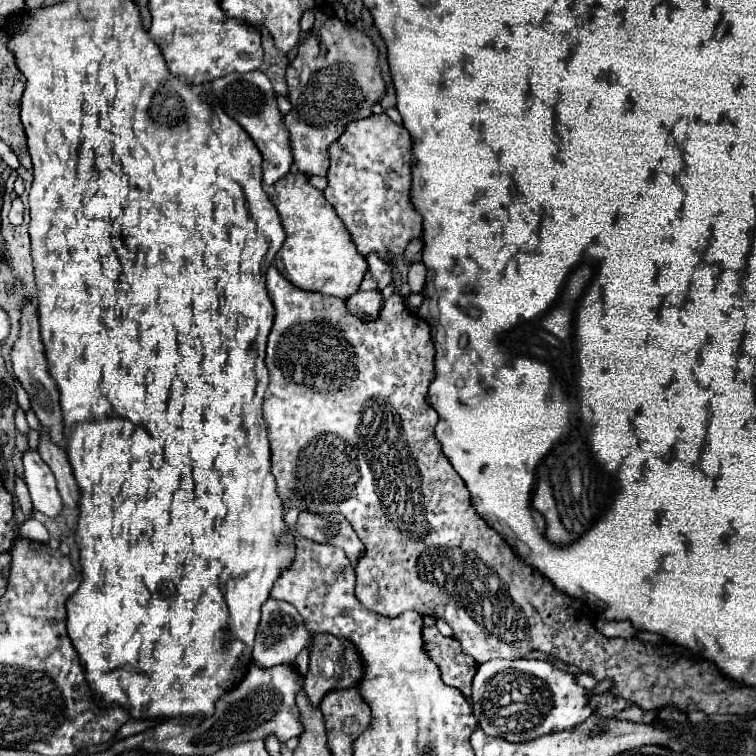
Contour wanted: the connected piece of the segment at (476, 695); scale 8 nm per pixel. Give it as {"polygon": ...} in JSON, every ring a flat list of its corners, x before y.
{"polygon":[[496,659,482,663,472,681,472,709,486,735,508,743,524,743,540,735,568,731,592,715,588,691,576,685,574,675,536,659]]}

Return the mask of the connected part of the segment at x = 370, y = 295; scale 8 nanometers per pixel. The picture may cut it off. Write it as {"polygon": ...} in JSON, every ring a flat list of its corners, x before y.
{"polygon":[[358,291,346,299,346,307,358,319,372,321,378,317,378,313,382,309,382,295,378,291,368,291,368,293]]}

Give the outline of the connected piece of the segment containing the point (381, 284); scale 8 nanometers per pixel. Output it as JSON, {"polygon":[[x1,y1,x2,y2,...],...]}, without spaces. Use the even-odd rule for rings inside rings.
{"polygon":[[376,253,366,257,368,261,368,273,374,277,374,281,378,283,378,291,382,291,386,285,390,285,392,275,390,275,390,265,386,265]]}

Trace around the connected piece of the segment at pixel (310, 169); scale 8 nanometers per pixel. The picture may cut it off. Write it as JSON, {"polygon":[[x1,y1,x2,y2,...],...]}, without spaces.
{"polygon":[[332,17,322,27,322,41,328,45,326,55,320,53,318,39,312,33,308,33,308,37,300,41,298,55,288,65,288,71,286,71,286,83,288,83,288,91,290,91,288,99,292,103,292,109,284,115,284,125,290,131,294,165,304,175,326,175,328,163,330,163,326,159,326,147,342,135,342,131,346,129,346,125,350,121,372,115,372,105,378,103,380,97,384,95,384,79,382,79,380,67,378,67,378,51,364,31,346,27,338,17]]}

